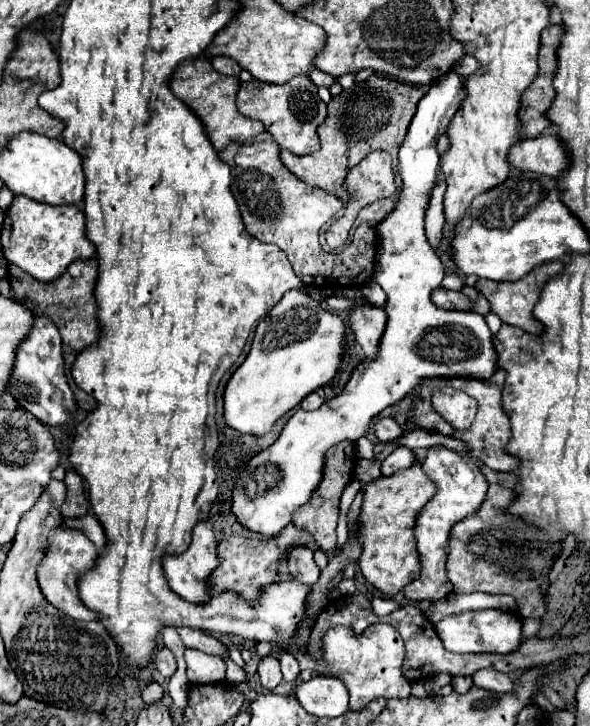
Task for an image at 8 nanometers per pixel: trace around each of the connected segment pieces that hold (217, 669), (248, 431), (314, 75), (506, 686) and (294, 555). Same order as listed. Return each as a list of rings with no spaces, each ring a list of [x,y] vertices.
[[[196,649],[184,651],[188,663],[188,681],[190,685],[222,683],[226,677],[226,661],[218,655],[208,655]]]
[[[286,293],[264,317],[254,335],[250,353],[232,373],[224,389],[224,423],[244,435],[266,435],[272,425],[292,411],[306,395],[326,385],[338,369],[344,351],[344,321],[306,293]]]
[[[314,69],[312,73],[310,73],[310,79],[312,79],[312,83],[314,85],[318,85],[318,87],[332,87],[334,85],[334,77],[332,75],[328,75],[328,73],[324,73],[324,71],[320,71],[320,69]]]
[[[480,669],[476,671],[476,675],[472,675],[474,685],[476,687],[484,687],[496,693],[512,693],[514,691],[514,683],[506,673],[500,673],[496,669]]]
[[[304,547],[304,549],[292,549],[290,557],[288,557],[288,571],[304,585],[312,585],[318,581],[320,569],[314,563],[312,557],[312,549]]]

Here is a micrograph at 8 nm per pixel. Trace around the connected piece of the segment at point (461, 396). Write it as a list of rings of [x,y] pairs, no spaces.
[[[452,387],[432,393],[432,405],[454,427],[454,431],[466,431],[478,413],[478,401]]]

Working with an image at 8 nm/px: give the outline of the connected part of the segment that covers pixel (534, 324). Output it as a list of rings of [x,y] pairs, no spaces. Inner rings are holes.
[[[536,269],[536,273],[528,273],[528,277],[522,277],[514,283],[480,279],[474,287],[490,301],[492,311],[500,315],[504,323],[520,327],[532,335],[542,335],[544,325],[534,319],[532,313],[544,285],[550,281],[542,275],[542,271],[544,269]]]

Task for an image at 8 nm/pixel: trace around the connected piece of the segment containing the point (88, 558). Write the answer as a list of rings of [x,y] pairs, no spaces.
[[[60,527],[54,529],[48,537],[50,547],[48,553],[38,569],[38,581],[40,581],[40,589],[42,593],[48,597],[48,601],[52,605],[56,605],[58,609],[64,609],[64,613],[68,613],[74,619],[80,621],[100,621],[100,615],[92,609],[88,609],[78,593],[78,577],[88,573],[96,561],[98,561],[98,551],[92,545],[92,541],[88,541],[88,537],[80,531],[80,529],[70,529],[70,527]]]

